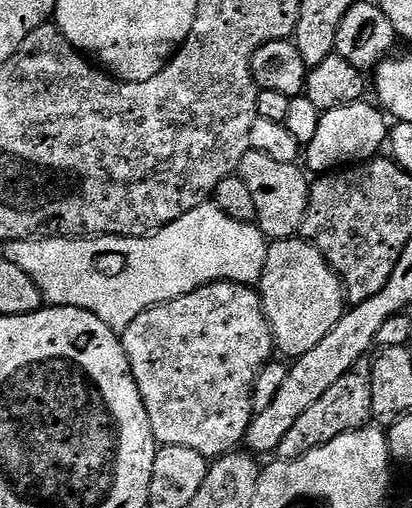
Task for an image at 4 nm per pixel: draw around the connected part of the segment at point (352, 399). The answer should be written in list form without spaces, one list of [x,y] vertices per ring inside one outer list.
[[[366,358],[355,362],[319,402],[314,402],[302,416],[291,426],[291,431],[279,442],[275,453],[279,460],[298,460],[303,454],[307,454],[316,448],[322,448],[327,442],[339,438],[339,434],[353,432],[357,428],[366,427],[373,420],[371,410],[371,370],[373,369],[372,359]]]

